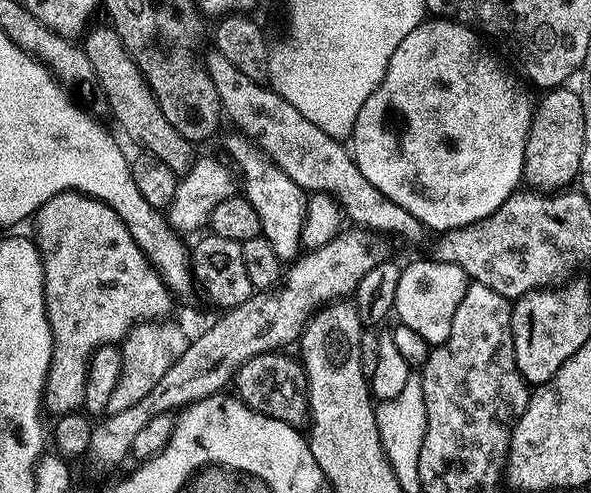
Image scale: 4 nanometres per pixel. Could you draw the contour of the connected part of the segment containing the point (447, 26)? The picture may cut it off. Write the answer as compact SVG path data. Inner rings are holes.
M435 17L430 21L419 23L417 29L413 29L413 33L409 33L409 37L405 37L405 41L397 45L393 57L389 57L389 69L385 69L385 77L381 85L372 93L369 101L361 105L361 113L357 113L349 147L353 152L357 169L365 173L365 181L369 181L369 185L376 187L385 197L389 197L389 201L401 205L401 209L413 213L413 217L417 217L417 221L421 221L424 228L431 230L432 227L435 233L442 233L489 217L489 213L496 211L510 195L515 194L523 179L525 141L531 128L533 99L531 103L530 97L519 88L518 81L509 72L503 71L502 61L483 48L484 40L478 31L450 19Z

